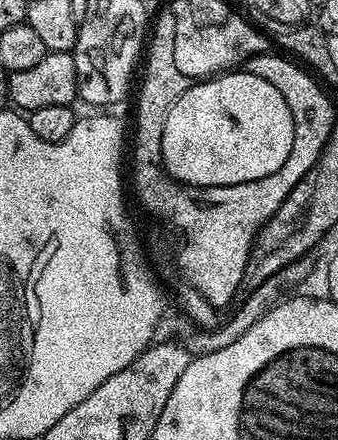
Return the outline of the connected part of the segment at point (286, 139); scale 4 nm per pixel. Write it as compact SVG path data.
M234 69L204 81L197 81L171 105L161 138L161 162L166 171L181 183L191 187L226 187L247 181L259 181L291 153L293 140L293 111L283 101L283 93L263 77L249 69Z

